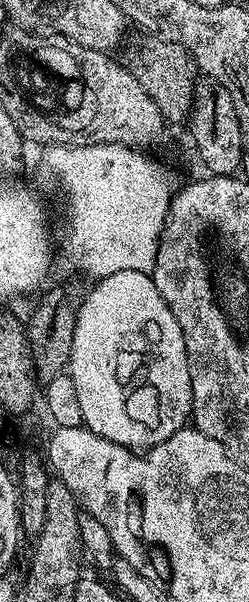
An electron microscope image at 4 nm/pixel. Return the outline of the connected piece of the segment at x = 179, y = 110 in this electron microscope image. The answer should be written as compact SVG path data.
M136 34L132 45L123 49L123 63L138 78L142 89L154 100L158 110L169 125L183 125L192 113L192 90L196 87L198 69L192 62L192 56L172 40L165 40L151 34Z

